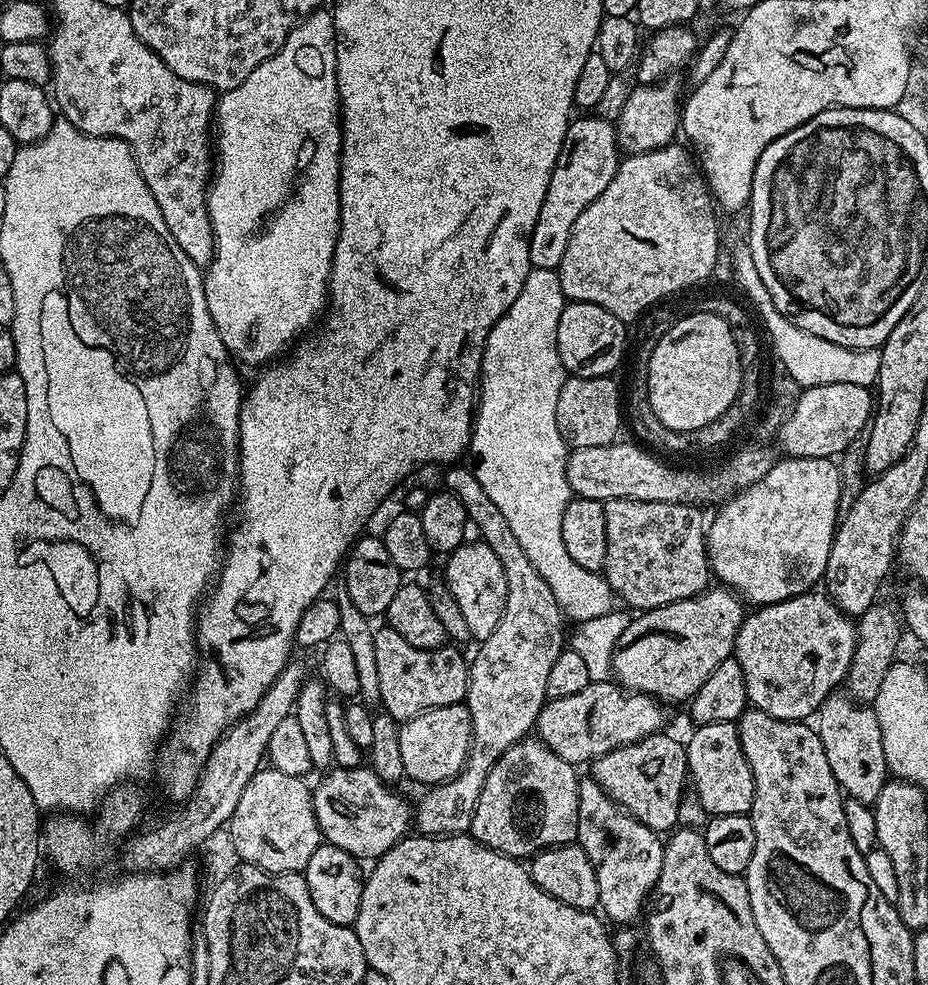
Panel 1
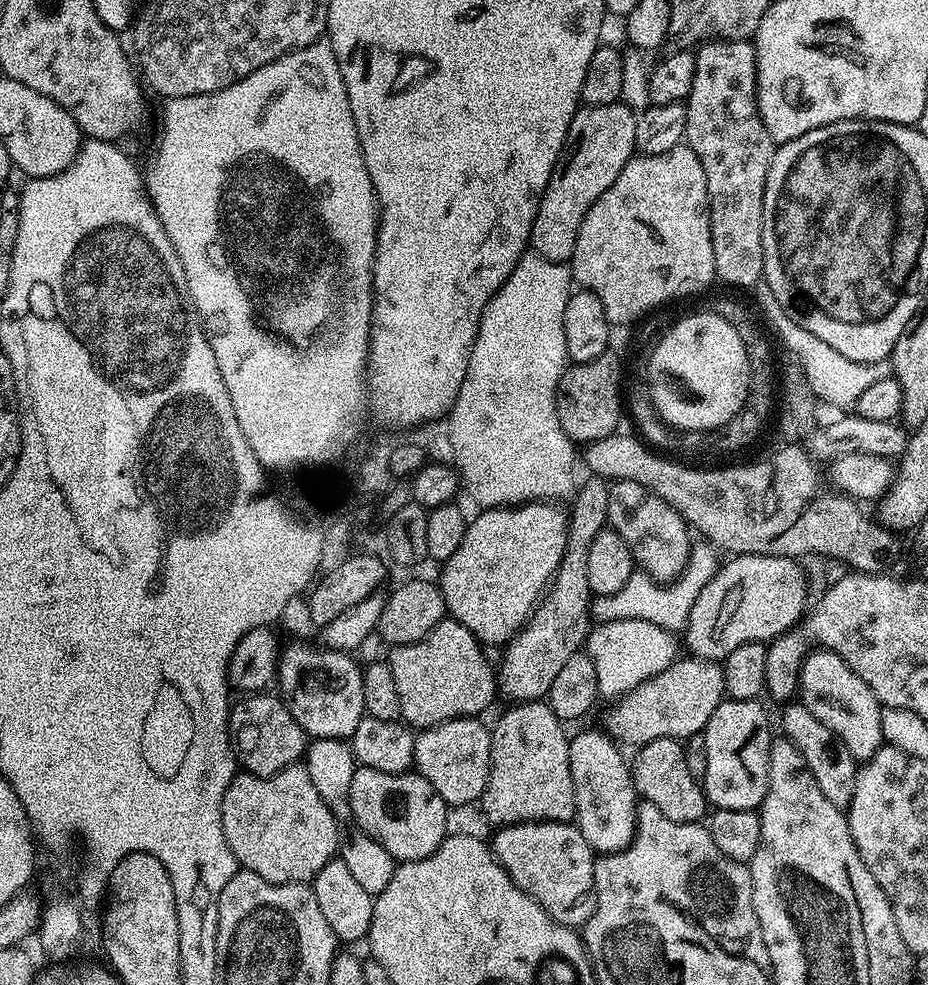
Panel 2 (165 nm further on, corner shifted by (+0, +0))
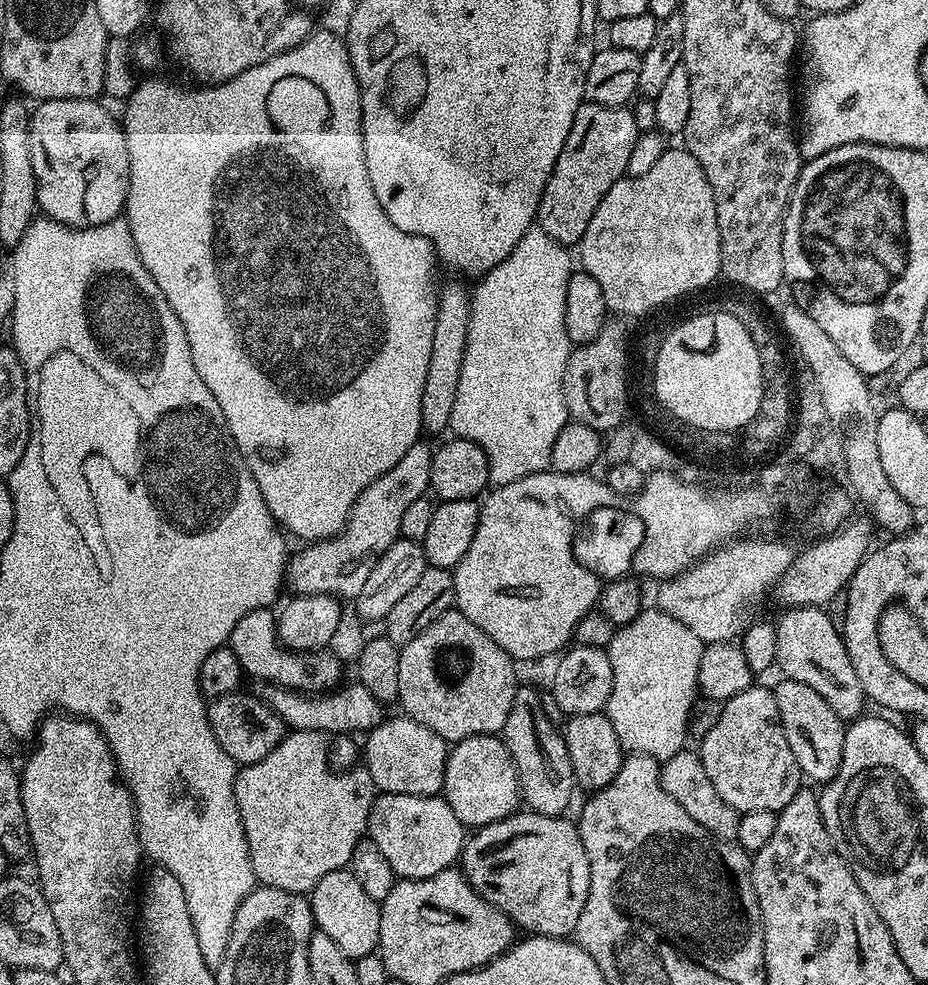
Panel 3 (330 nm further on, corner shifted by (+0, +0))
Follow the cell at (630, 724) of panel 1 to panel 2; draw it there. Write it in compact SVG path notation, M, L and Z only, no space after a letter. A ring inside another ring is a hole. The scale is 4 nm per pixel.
M688 654L678 658L662 674L642 682L634 690L619 697L604 716L603 731L613 740L624 744L643 746L658 738L681 742L689 736L703 733L706 722L725 699L724 669L715 660L700 660Z

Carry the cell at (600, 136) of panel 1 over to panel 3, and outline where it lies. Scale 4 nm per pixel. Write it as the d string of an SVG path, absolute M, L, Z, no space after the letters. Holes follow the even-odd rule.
M587 102L581 104L578 114L574 114L574 126L570 126L570 134L566 134L566 146L562 146L562 154L558 154L558 162L542 190L535 218L538 227L546 230L546 234L550 234L550 238L559 244L579 245L582 234L586 234L586 226L590 226L590 218L594 218L594 210L598 210L598 202L602 202L610 186L614 186L614 182L618 182L627 173L630 150L634 150L634 142L640 134L631 107L611 108Z

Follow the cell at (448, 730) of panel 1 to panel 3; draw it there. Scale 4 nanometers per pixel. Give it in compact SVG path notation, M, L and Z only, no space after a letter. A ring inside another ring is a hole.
M495 735L471 736L455 741L446 762L442 795L460 821L473 829L498 822L517 811L522 800L520 779L516 777L516 767L503 739Z

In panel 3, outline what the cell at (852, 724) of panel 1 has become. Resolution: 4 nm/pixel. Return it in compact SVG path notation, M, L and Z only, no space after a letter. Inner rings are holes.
M788 608L775 625L778 630L776 664L784 671L783 675L794 682L806 682L806 686L822 694L830 710L834 710L841 720L851 722L859 719L866 708L864 687L862 682L858 682L842 633L834 630L823 608Z

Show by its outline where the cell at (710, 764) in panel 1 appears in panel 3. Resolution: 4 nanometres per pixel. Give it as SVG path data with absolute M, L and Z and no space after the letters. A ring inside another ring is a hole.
M753 686L723 701L723 705L718 722L714 722L710 734L703 736L698 745L700 761L702 766L706 766L706 774L710 774L710 782L714 782L714 790L718 790L718 794L722 794L722 798L726 798L726 802L730 802L730 806L734 806L741 814L750 810L770 810L779 814L790 798L800 792L802 773L779 722L775 691L771 687Z

